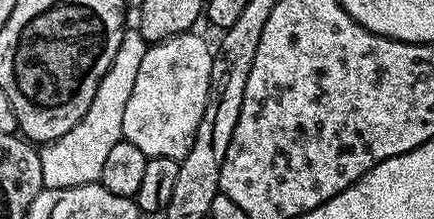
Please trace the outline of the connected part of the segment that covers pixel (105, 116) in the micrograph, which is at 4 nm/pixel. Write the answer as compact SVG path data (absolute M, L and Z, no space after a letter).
M127 29L122 35L120 48L116 48L112 64L108 64L108 72L104 72L96 88L96 96L92 96L92 104L88 104L88 112L80 116L80 124L76 124L72 132L64 132L64 136L60 136L55 142L45 143L38 150L42 184L45 189L76 188L101 179L104 159L116 143L123 141L124 108L128 105L132 87L136 85L136 76L140 63L144 60L147 45L139 30Z

